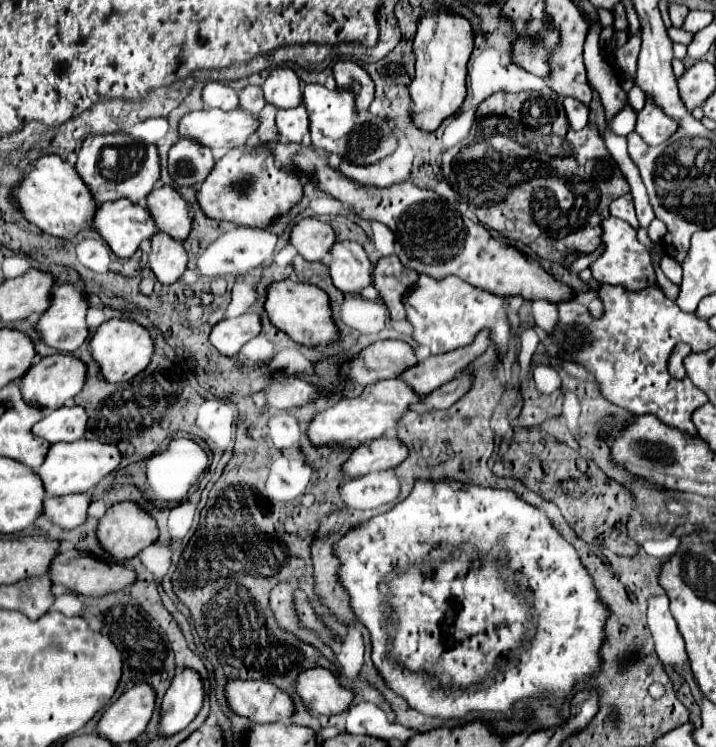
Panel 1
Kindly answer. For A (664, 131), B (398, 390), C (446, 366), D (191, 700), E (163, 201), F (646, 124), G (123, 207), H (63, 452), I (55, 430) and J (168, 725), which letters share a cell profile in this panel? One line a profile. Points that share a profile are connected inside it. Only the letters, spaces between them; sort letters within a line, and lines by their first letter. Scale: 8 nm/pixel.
A F
B
C
D J
E
G
H
I

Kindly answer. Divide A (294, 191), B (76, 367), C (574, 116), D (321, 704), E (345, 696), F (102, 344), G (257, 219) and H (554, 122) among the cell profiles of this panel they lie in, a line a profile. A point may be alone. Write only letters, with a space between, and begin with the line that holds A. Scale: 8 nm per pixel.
A G
B
C
D E
F
H

